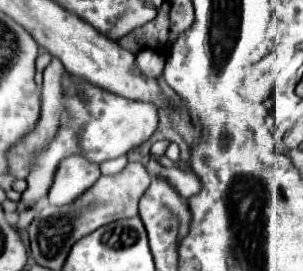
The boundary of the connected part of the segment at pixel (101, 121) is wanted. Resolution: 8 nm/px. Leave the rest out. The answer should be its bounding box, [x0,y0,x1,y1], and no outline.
[20,71,158,207]

